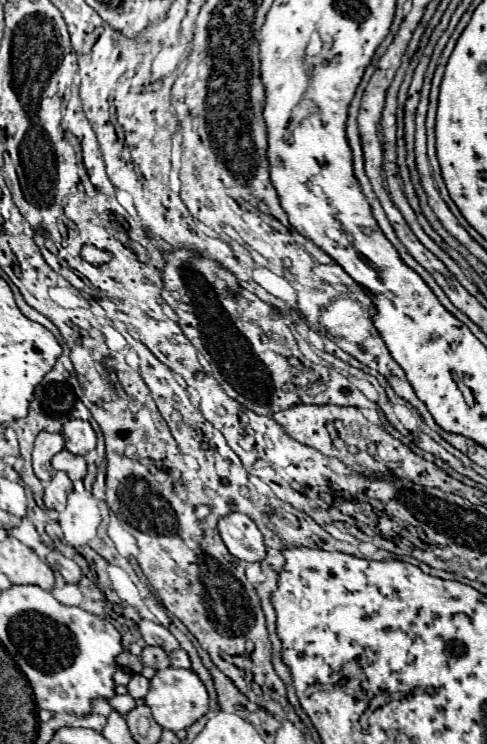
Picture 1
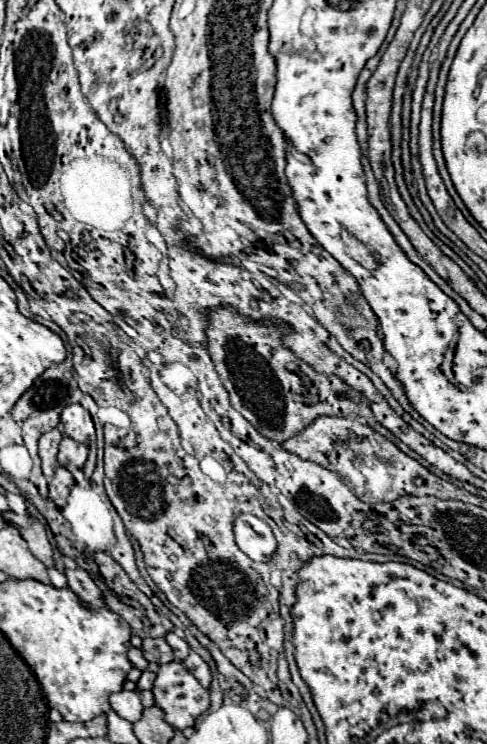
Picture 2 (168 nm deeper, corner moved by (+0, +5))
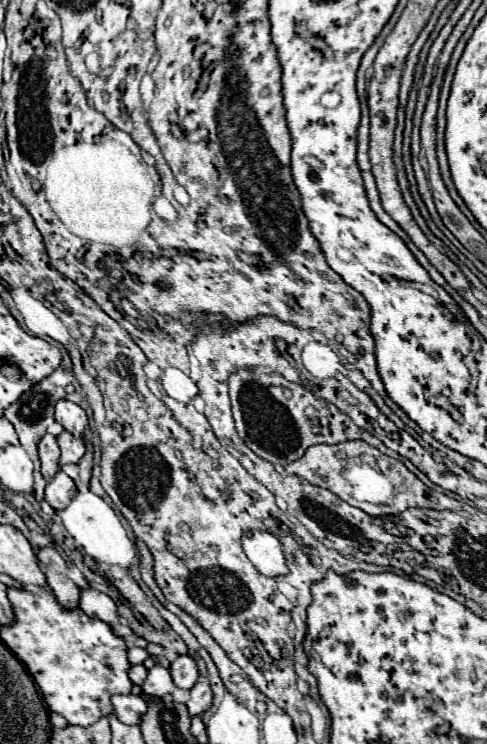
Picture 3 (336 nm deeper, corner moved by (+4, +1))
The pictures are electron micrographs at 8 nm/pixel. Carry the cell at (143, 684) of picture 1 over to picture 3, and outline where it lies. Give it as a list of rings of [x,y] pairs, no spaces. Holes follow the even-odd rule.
[[[156,665],[148,671],[148,677],[142,683],[142,691],[146,695],[154,695],[154,697],[164,697],[168,693],[172,693],[176,689],[176,685],[172,683],[170,671],[164,669],[162,665]]]

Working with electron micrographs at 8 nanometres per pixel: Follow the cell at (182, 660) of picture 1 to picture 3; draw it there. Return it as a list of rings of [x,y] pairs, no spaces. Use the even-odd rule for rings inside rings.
[[[200,677],[196,681],[196,685],[190,689],[190,699],[186,703],[190,715],[200,715],[204,713],[212,703],[212,689],[210,689],[210,683],[206,677]]]

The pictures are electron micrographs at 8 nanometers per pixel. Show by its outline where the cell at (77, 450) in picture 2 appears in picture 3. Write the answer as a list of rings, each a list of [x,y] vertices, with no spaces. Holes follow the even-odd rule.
[[[62,431],[58,435],[58,447],[62,451],[60,457],[60,465],[70,465],[70,463],[78,463],[84,455],[84,441],[70,435],[68,431]]]

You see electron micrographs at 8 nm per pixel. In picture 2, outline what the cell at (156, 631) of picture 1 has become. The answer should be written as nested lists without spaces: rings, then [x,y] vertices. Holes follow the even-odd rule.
[[[168,633],[164,639],[166,639],[168,645],[174,649],[174,657],[176,657],[176,661],[184,661],[184,659],[188,657],[190,647],[188,647],[188,643],[186,643],[182,637],[178,637],[176,633]]]

